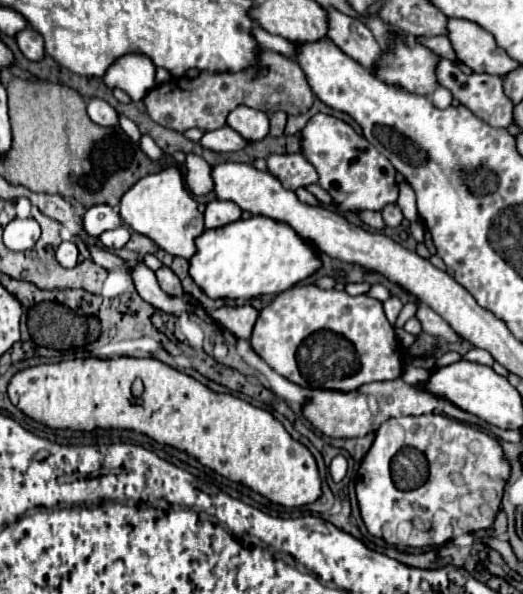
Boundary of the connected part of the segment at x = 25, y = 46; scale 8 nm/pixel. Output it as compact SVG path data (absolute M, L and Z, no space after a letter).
M31 28L21 30L17 36L17 46L19 50L25 54L25 58L29 58L31 62L39 62L45 56L45 42L41 38L41 34L37 34Z

